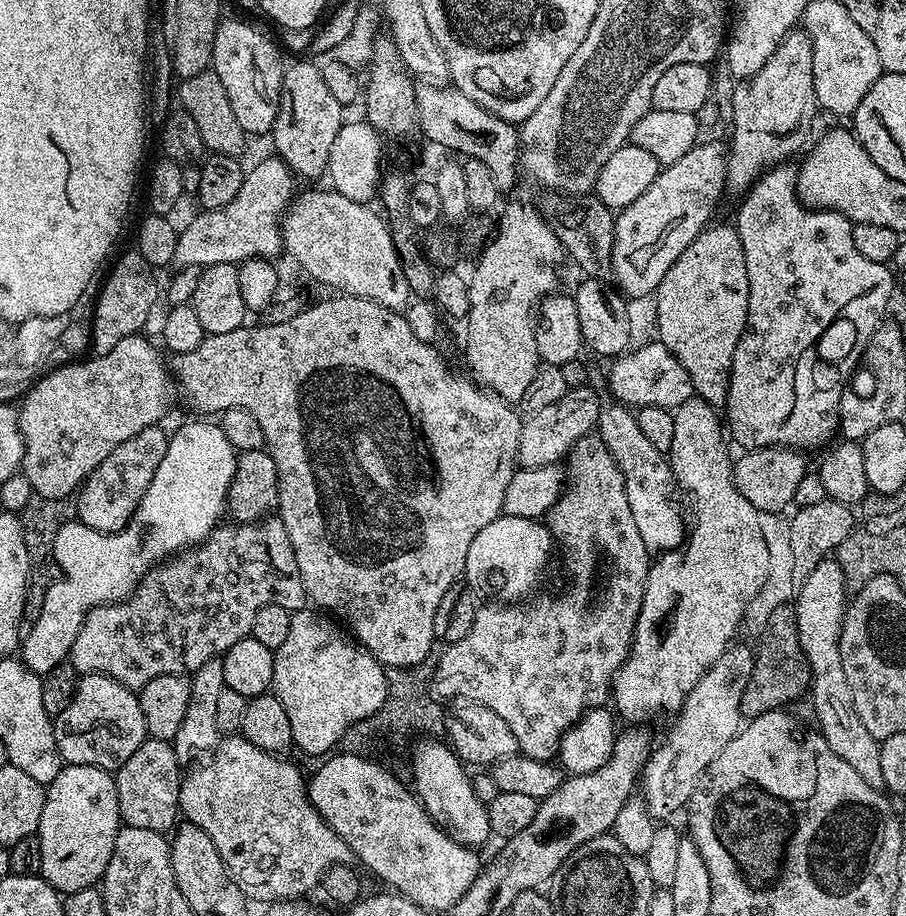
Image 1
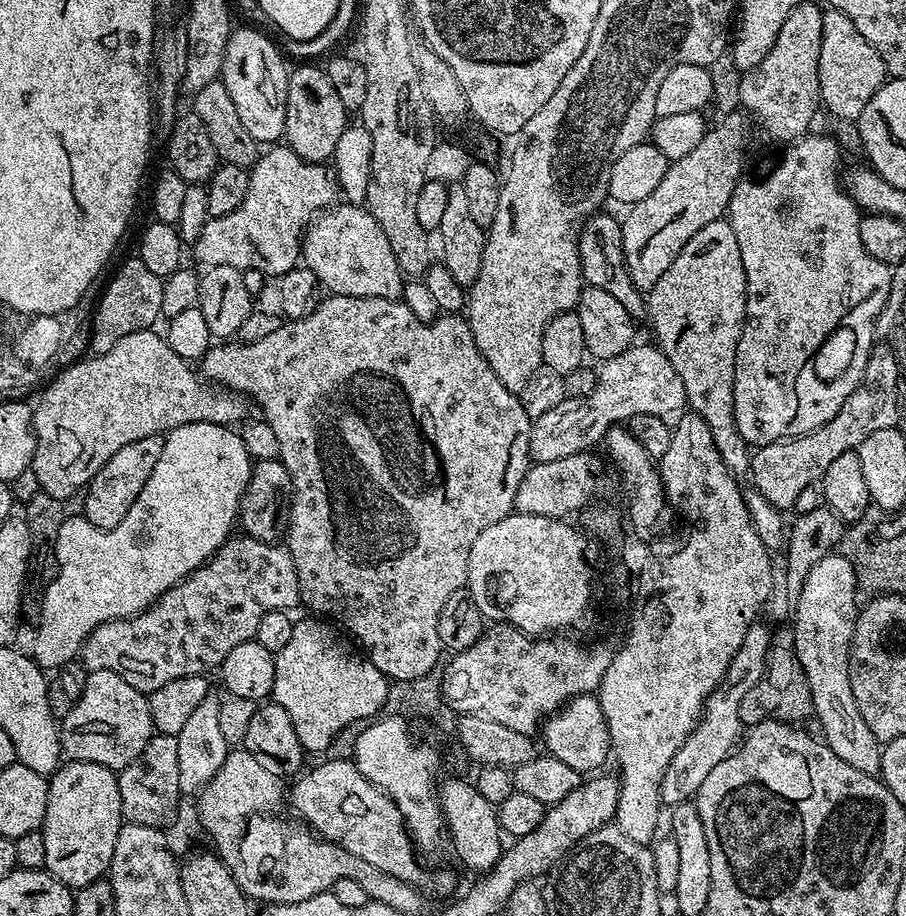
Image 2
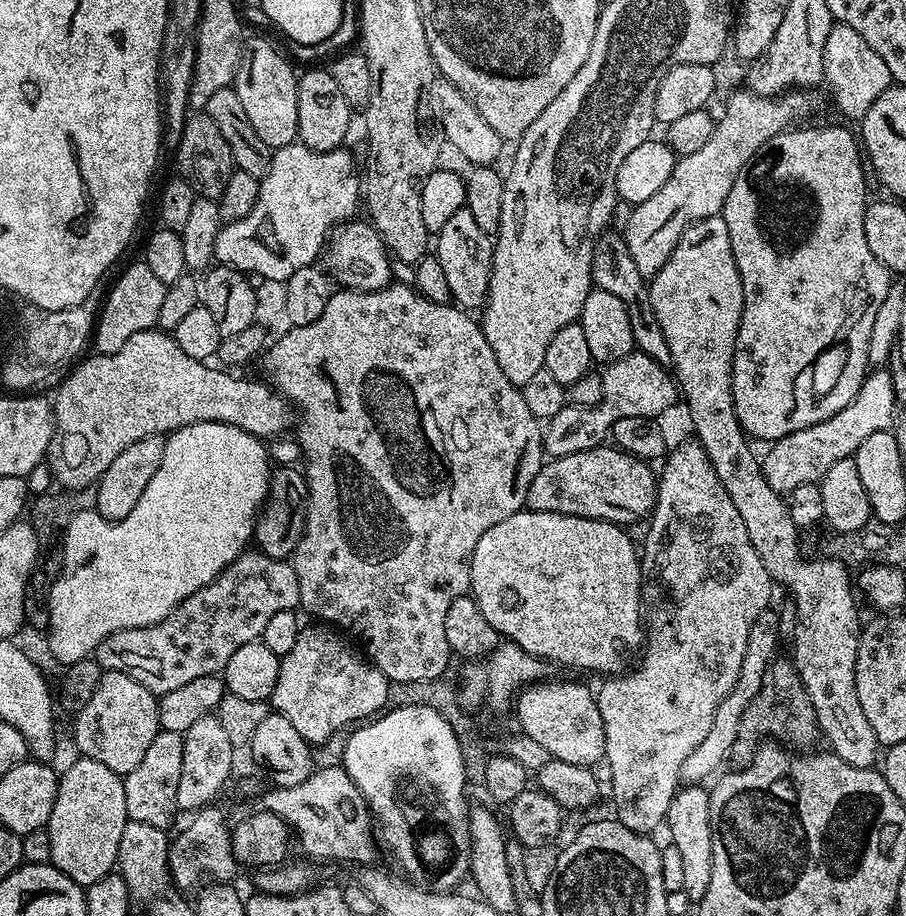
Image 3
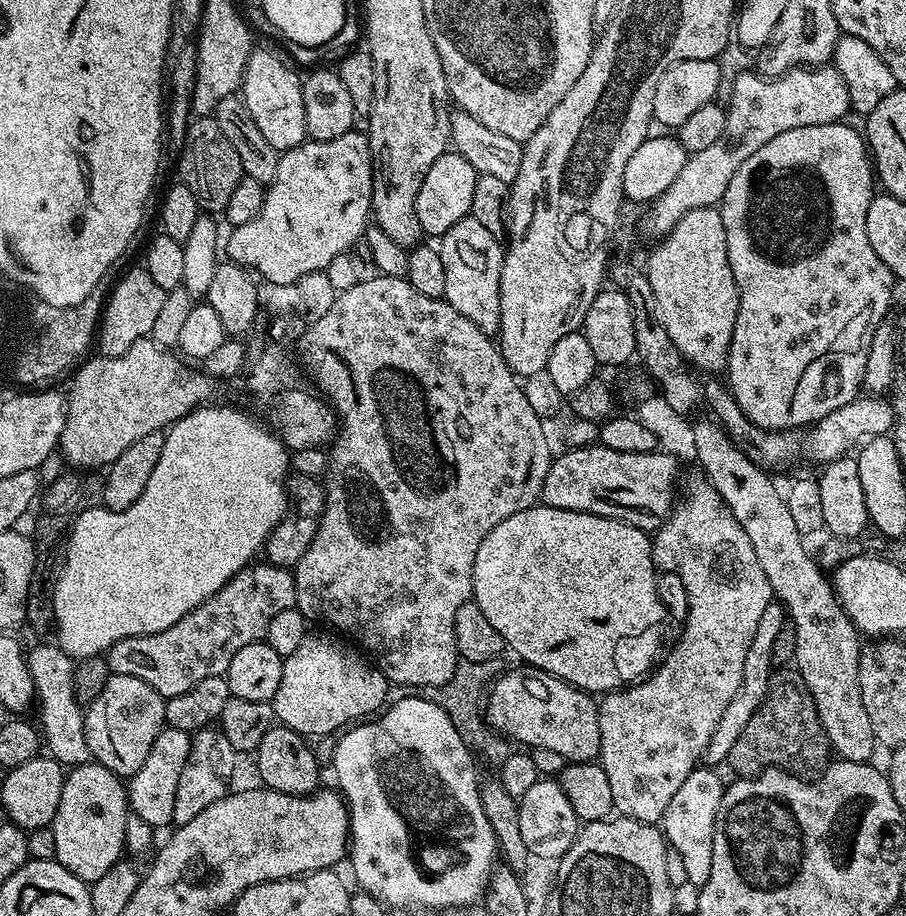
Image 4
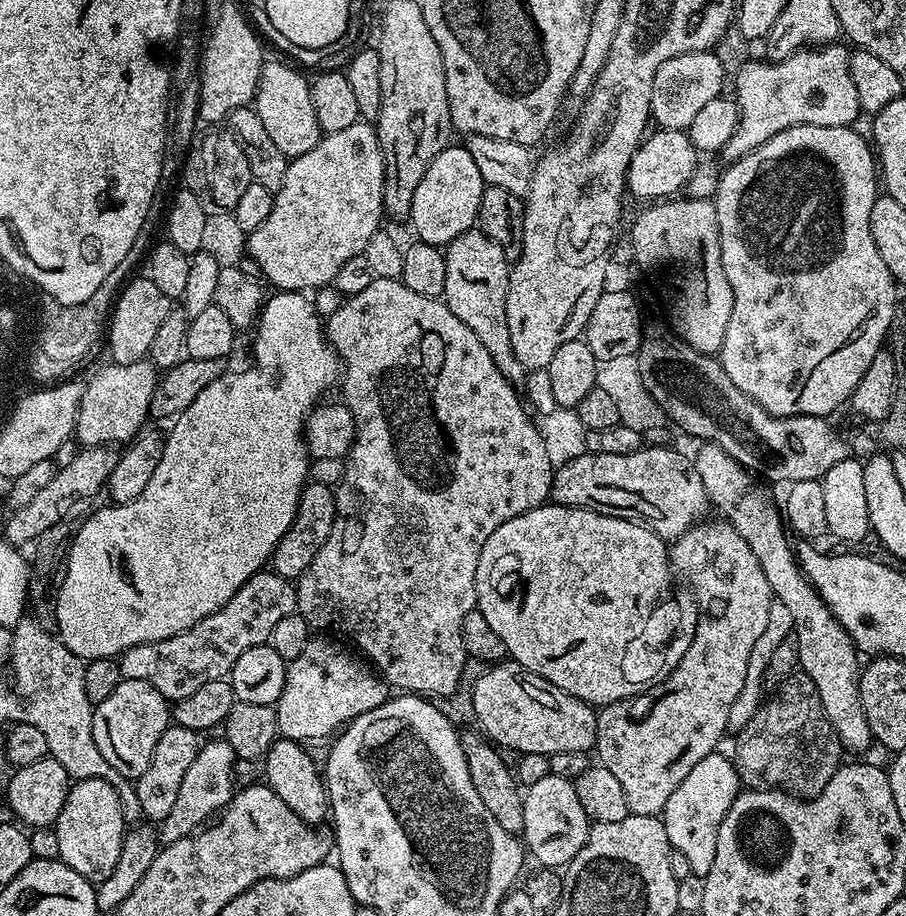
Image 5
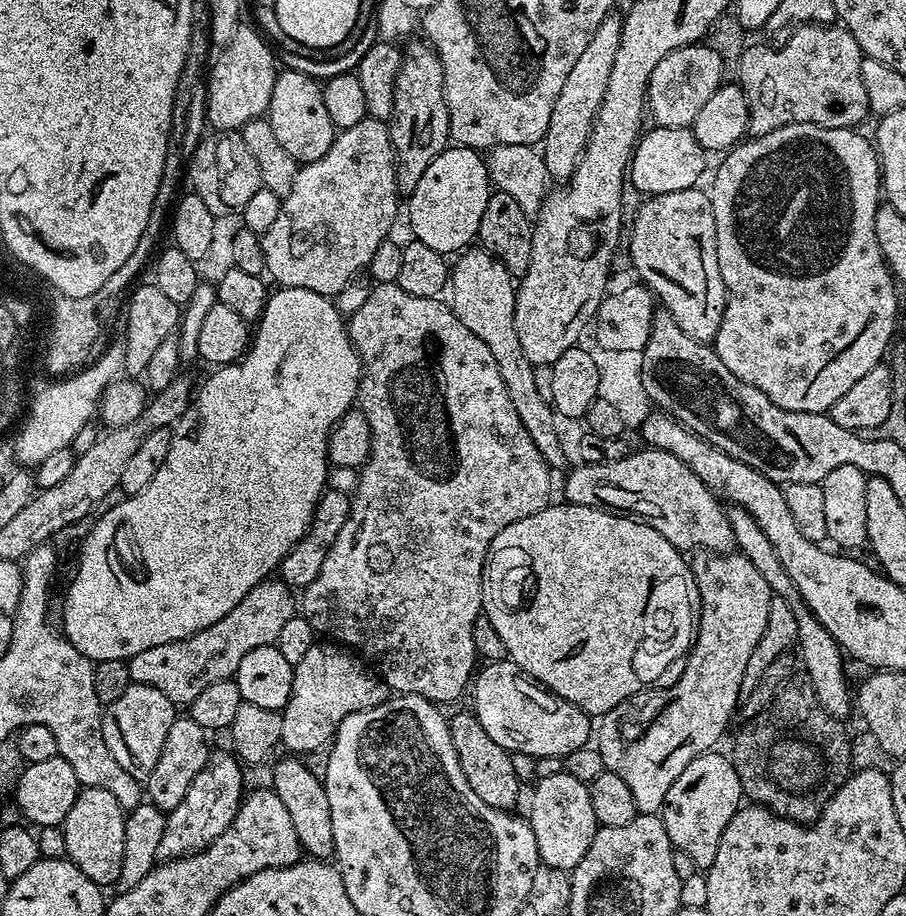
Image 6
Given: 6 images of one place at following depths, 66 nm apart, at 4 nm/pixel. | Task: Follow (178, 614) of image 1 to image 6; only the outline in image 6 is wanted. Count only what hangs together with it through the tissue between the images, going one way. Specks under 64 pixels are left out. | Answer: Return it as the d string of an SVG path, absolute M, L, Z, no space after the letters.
M279 578L263 580L250 590L250 594L246 594L246 598L242 598L242 602L238 602L238 606L234 606L234 610L230 610L230 614L226 614L226 618L214 622L214 626L206 626L206 630L190 638L150 646L150 650L131 656L126 662L128 679L134 684L162 690L172 704L190 705L198 694L202 694L202 690L206 690L206 686L233 679L242 658L246 658L250 650L275 644L282 626L286 626L286 622L290 622L297 612L298 600L293 589L287 588Z

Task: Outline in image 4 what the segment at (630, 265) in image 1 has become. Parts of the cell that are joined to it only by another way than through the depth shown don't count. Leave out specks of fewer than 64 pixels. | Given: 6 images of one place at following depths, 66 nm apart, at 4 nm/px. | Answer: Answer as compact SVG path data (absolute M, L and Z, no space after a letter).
M801 66L771 78L747 70L734 79L733 94L726 104L726 111L728 117L722 138L706 150L691 153L678 178L666 186L657 200L647 205L642 217L643 235L645 232L655 238L666 237L683 216L690 214L690 210L719 205L726 194L726 186L730 186L730 178L738 174L738 166L742 166L750 154L762 150L770 138L778 138L778 134L791 128L843 121L847 117L844 115L850 112L850 96L846 82L842 82L842 74L838 74L835 66Z

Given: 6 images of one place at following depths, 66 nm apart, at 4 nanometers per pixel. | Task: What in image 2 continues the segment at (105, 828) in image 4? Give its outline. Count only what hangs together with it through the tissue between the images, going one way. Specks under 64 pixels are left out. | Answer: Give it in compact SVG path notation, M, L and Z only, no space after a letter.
M68 760L48 781L42 825L46 842L44 868L67 888L75 890L101 879L108 871L110 858L114 858L114 842L118 842L118 830L125 823L116 777L117 773L106 766Z

